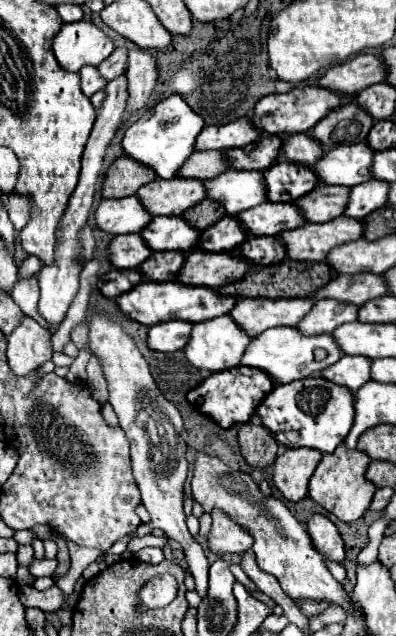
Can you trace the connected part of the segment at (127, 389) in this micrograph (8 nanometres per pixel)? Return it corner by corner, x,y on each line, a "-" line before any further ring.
92,310
90,316
90,348
100,358
104,376
108,380
110,388
110,404
120,420
120,426
130,440
132,448
132,470
136,484
142,494
142,504
146,506
150,514
150,522
141,524
131,534
131,538
143,537
154,529
160,528
166,532
168,538
182,544
186,554
186,564
190,574
196,580
196,592
200,596
208,590
208,558
204,548
190,536
186,528
186,516
184,516
184,482
188,476
188,462
186,462
186,442
182,436
182,416
178,408
168,402
162,392
158,390
148,362
136,348
134,340
120,328
118,322
114,322
106,312

